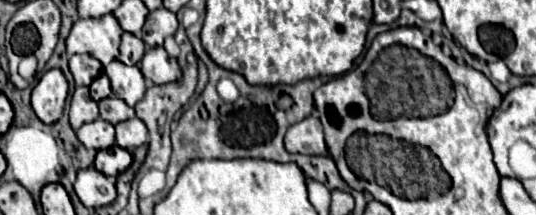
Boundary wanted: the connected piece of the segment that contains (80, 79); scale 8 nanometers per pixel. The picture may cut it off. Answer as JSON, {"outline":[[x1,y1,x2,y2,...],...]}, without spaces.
{"outline":[[74,54,70,58,70,72,76,86,88,86,102,72,102,64,88,54]]}

